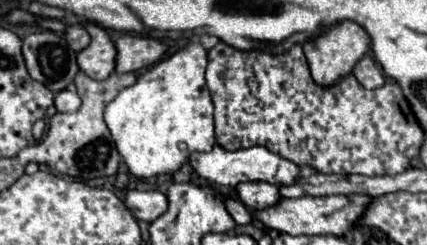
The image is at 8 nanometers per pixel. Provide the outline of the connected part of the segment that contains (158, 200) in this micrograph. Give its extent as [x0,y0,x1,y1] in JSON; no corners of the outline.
[126,191,168,223]

